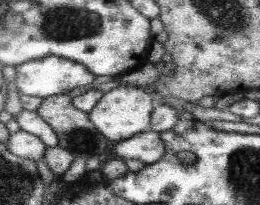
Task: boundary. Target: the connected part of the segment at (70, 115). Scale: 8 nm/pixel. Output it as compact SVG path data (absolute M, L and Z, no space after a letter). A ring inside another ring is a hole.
M68 93L42 99L36 112L54 130L58 136L58 145L70 151L74 158L82 157L87 160L94 155L108 155L108 151L112 151L112 147L116 145L99 133L87 113L72 105L72 96Z

